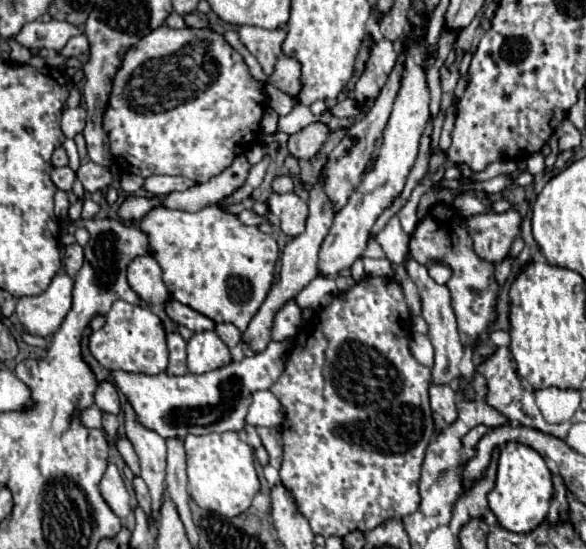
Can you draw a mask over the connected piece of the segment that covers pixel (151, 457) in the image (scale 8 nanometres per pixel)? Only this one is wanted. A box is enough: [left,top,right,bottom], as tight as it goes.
[123,403,166,519]

